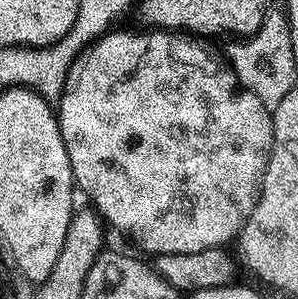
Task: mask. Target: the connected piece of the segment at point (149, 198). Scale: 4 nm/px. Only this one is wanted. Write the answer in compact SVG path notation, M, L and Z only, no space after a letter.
M111 30L105 36L99 36L92 44L86 45L82 49L82 53L75 58L72 66L68 70L68 78L64 82L64 90L62 97L56 101L56 115L58 125L60 126L60 134L64 138L64 150L68 150L68 162L72 166L72 174L74 175L75 185L87 196L89 203L92 205L95 212L102 217L107 225L110 224L118 232L123 232L132 243L138 248L143 248L146 252L154 252L155 257L163 256L164 254L196 254L196 250L204 250L205 248L220 248L230 243L241 233L242 227L246 225L246 220L252 214L252 210L258 201L258 190L262 186L262 175L266 169L266 163L270 157L272 150L272 138L274 137L274 117L271 109L264 106L264 102L260 102L260 98L256 98L256 94L252 94L252 90L248 90L236 78L236 74L232 71L229 63L221 51L213 52L209 48L205 39L199 38L193 34L187 34L181 30L142 30L146 32L117 32Z

